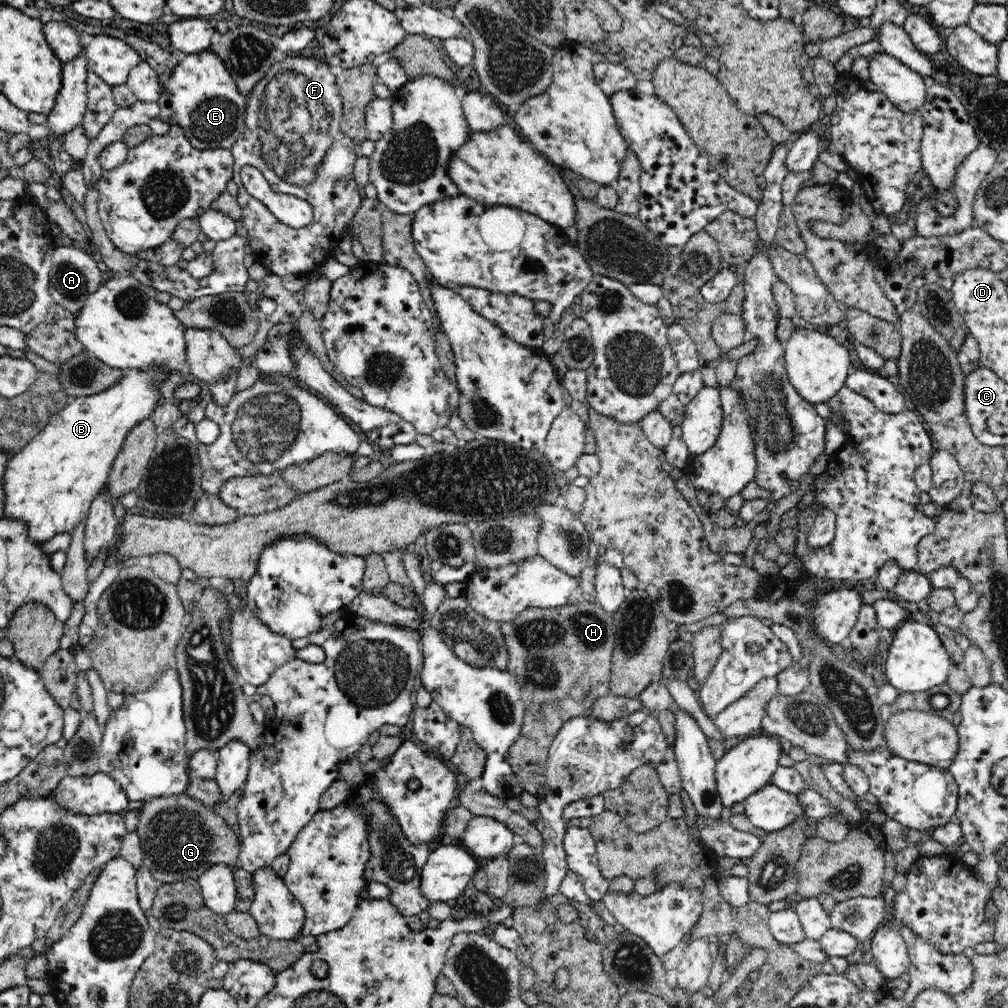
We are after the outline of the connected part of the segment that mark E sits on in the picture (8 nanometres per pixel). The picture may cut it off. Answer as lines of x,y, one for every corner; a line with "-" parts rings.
209,49
199,54
185,55
173,68
170,78
163,82
157,103
160,109
158,118
170,127
180,126
184,131
184,137
188,139
192,147
198,150
230,149
235,140
238,140
240,134
244,132
246,96
239,91
224,61

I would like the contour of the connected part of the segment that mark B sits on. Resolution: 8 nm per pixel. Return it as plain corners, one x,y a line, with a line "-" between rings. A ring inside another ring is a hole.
129,369
125,371
122,380
106,392
76,397
66,408
55,413
48,425
34,436
22,452
11,458
4,468
2,518
22,522
26,526
28,539
38,544
44,544
60,533
70,534
78,524
85,521
92,500
107,484
114,460
118,457
128,432
151,417
154,408
164,401
156,391
155,382
168,378
166,369

